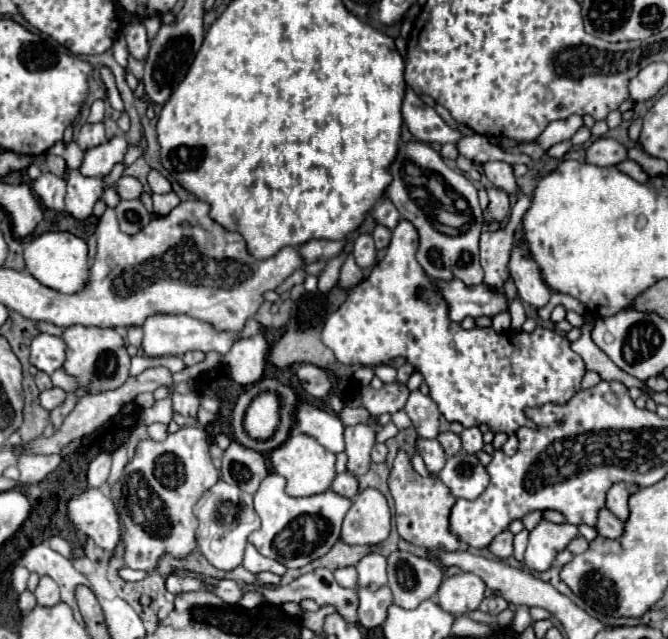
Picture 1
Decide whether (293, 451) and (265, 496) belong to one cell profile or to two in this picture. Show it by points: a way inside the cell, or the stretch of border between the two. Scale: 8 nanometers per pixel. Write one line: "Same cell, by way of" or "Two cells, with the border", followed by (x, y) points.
Two cells, with the border (270, 470), (285, 478), (286, 493), (295, 498), (315, 496), (315, 494), (322, 494), (330, 489)

